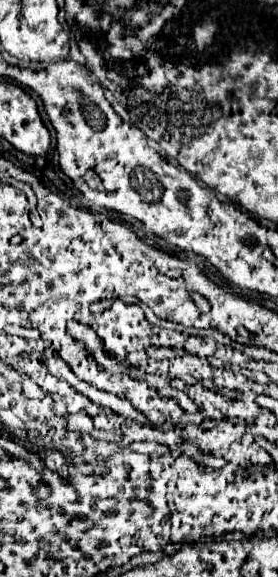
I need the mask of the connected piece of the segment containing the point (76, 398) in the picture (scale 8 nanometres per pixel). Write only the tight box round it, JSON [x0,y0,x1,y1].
[65,390,100,418]

